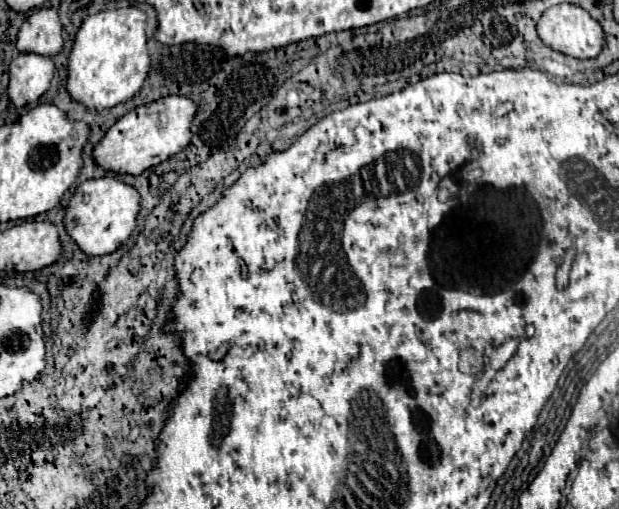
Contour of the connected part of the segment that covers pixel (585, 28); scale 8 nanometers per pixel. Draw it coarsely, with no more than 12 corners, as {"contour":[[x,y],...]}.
{"contour":[[549,7],[539,39],[575,59],[597,57],[603,31],[585,9]]}

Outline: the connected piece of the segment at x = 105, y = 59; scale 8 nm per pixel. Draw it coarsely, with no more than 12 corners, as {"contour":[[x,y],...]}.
{"contour":[[145,13],[87,17],[67,61],[67,93],[103,111],[149,69]]}

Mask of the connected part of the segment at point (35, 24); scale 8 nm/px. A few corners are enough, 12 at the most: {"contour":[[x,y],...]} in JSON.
{"contour":[[39,9],[17,35],[19,53],[53,57],[63,47],[55,9]]}

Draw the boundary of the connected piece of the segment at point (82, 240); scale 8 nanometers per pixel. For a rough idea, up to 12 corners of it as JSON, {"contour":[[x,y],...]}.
{"contour":[[115,177],[81,183],[65,231],[85,255],[135,229],[139,193]]}

